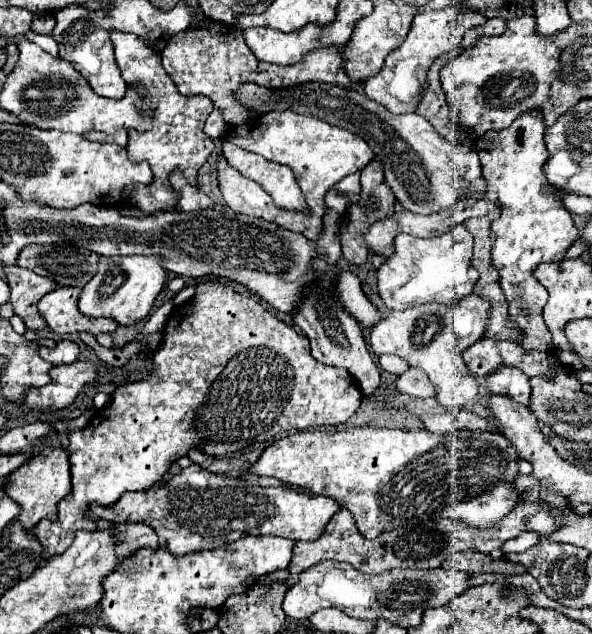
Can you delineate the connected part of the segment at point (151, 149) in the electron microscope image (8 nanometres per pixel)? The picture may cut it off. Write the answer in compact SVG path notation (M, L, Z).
M111 30L109 38L115 48L115 60L117 66L123 74L123 80L127 82L129 88L141 90L145 102L147 102L147 112L151 114L151 130L149 132L139 132L139 130L129 130L129 144L127 144L127 154L131 162L149 162L153 168L153 184L139 188L139 192L133 192L136 187L127 188L123 194L123 204L133 204L139 206L143 212L151 214L155 210L171 210L177 204L177 192L171 190L169 186L169 172L173 168L181 168L185 178L195 184L197 182L197 170L205 164L207 156L213 152L213 140L205 136L203 124L207 116L213 110L213 102L203 96L187 98L175 90L175 82L171 82L169 74L161 66L161 52L155 52L151 44L147 44L143 38L129 34L129 32L117 32Z

